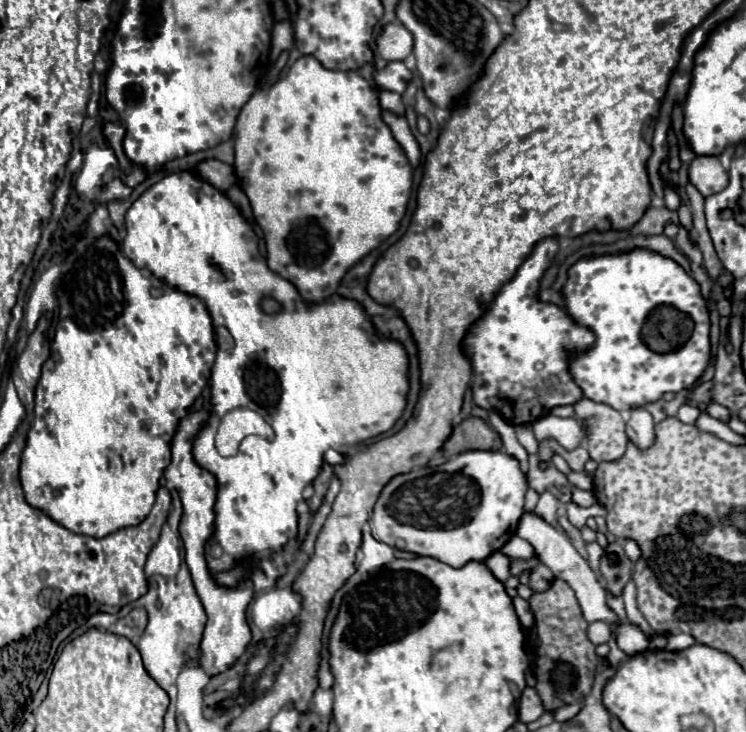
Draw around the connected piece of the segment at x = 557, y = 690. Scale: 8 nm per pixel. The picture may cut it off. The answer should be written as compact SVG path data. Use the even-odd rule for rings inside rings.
M555 579L547 591L533 593L529 605L535 615L535 631L541 639L535 661L535 689L545 711L555 711L563 705L585 699L593 687L599 657L595 653L595 645L587 639L589 623L583 619L575 591L563 579Z

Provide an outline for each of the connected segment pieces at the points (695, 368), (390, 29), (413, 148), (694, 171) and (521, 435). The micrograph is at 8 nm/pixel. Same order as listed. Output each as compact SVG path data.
M635 247L631 251L625 253L617 253L617 255L597 255L597 257L581 257L569 271L567 271L567 283L561 289L561 295L565 299L565 313L573 319L573 323L587 327L589 331L593 331L595 335L595 343L585 349L585 351L571 351L569 353L569 373L573 377L573 381L579 385L579 389L583 391L583 397L597 401L597 403L605 403L609 407L613 407L615 411L631 411L637 407L645 407L647 403L655 403L663 397L663 393L673 391L679 393L681 389L691 387L707 369L709 365L709 357L711 357L711 341L709 341L709 333L711 333L711 321L709 321L709 309L707 309L707 301L701 295L701 287L697 285L697 281L671 257L665 257L657 251L645 249L645 247Z
M387 23L377 37L377 55L385 61L403 61L413 51L413 35L401 23Z
M383 111L383 121L389 125L389 129L393 131L393 137L399 141L399 145L407 153L407 159L413 165L413 169L419 167L419 163L421 163L421 149L419 149L419 143L413 137L413 133L411 133L411 129L407 125L407 119L401 117L401 115L395 115L391 111Z
M701 155L701 157L695 157L693 163L689 165L689 179L703 193L703 197L707 197L727 187L729 173L723 169L719 157Z
M517 425L515 433L517 433L519 443L527 449L527 453L539 453L539 441L535 439L531 425Z

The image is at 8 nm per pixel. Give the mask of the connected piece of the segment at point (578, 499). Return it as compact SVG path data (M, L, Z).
M571 489L573 491L573 501L579 505L579 507L591 507L595 503L595 495L591 491L581 491L581 489Z

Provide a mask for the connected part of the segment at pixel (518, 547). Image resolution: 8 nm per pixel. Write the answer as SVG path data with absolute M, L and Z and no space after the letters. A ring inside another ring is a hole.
M517 535L509 539L509 543L501 549L503 553L507 553L509 557L513 559L521 559L521 561L529 561L529 559L535 559L535 551L533 547L527 547L527 541L519 539Z

